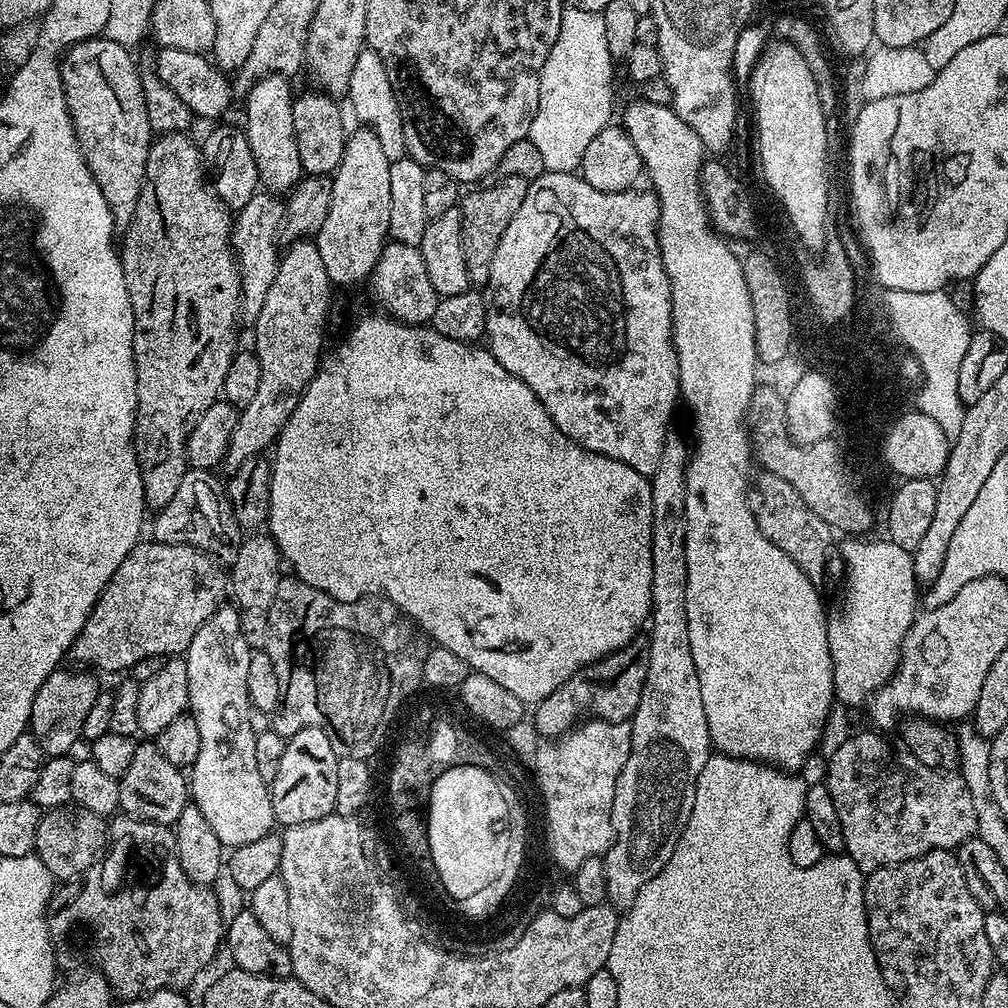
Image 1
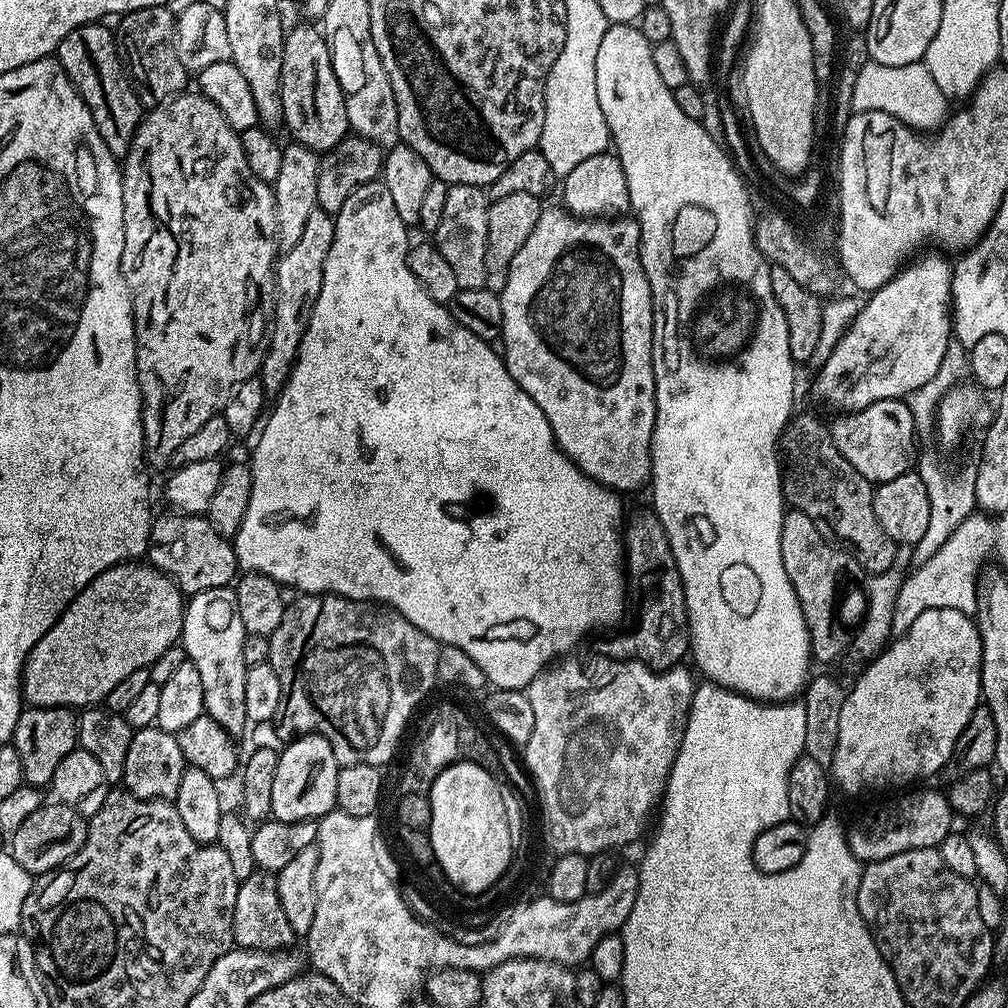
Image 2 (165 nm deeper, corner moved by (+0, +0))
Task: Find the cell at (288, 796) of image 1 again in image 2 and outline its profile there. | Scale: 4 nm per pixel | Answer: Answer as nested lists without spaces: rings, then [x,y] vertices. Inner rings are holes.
[[[315,734],[297,736],[280,752],[278,770],[274,770],[274,794],[270,794],[271,819],[282,822],[319,821],[320,817],[333,811],[340,769],[341,765],[336,763],[334,750],[326,738]]]

